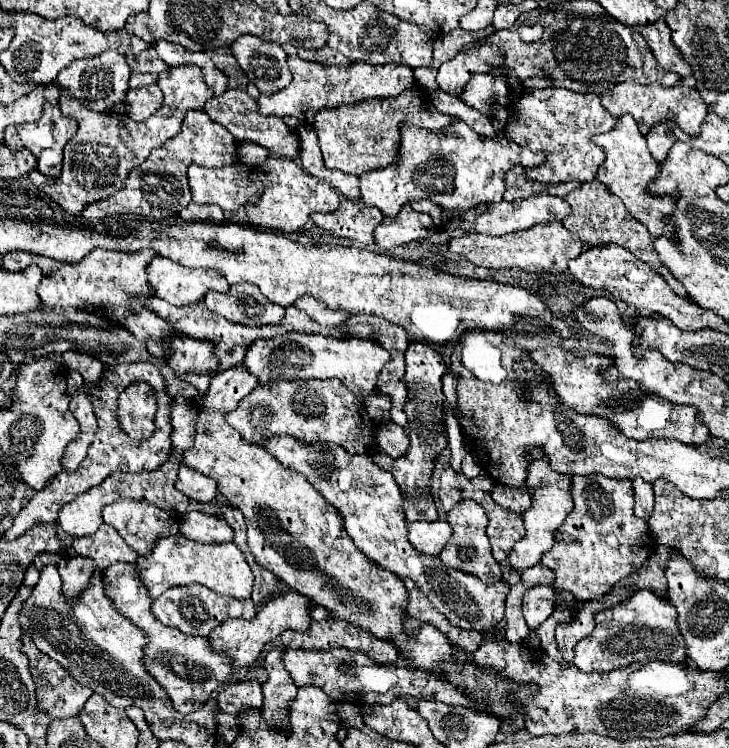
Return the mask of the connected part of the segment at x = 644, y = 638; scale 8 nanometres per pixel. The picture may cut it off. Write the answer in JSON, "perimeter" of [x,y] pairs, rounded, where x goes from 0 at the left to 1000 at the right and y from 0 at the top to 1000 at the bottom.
{"perimeter":[[[875,789],[875,794],[867,794],[848,810],[820,818],[815,845],[793,858],[787,872],[787,890],[793,890],[793,896],[815,898],[840,898],[878,882],[941,885],[938,858],[927,840],[927,816],[914,799],[905,799],[892,789]]]}

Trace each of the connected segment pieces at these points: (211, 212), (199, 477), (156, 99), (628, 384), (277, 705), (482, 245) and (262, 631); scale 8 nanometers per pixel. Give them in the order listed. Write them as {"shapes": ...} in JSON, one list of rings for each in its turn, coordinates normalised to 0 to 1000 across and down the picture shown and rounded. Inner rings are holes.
{"shapes":[[[[261,273],[258,275],[266,283],[269,294],[283,294],[283,297],[307,297],[307,286],[299,275],[269,275]]],[[[258,623],[244,626],[241,650],[247,658],[252,658],[263,668],[291,671],[296,663],[296,644],[280,634],[272,634],[269,628],[261,628]]],[[[214,112],[192,115],[184,120],[176,120],[173,126],[173,152],[184,158],[187,163],[198,163],[206,158],[217,144],[222,142],[222,123]]],[[[776,455],[776,460],[763,460],[752,468],[727,468],[727,479],[743,497],[749,497],[749,513],[763,524],[771,540],[796,553],[834,559],[840,570],[867,588],[925,586],[938,594],[966,594],[974,586],[968,570],[957,564],[952,545],[919,540],[911,532],[903,532],[903,527],[892,527],[889,521],[878,519],[870,508],[831,511],[823,503],[823,495],[831,492],[837,481],[831,476],[807,471],[796,460],[787,460],[787,455]]],[[[376,864],[362,882],[362,893],[368,898],[368,909],[359,917],[362,925],[362,944],[359,944],[359,960],[370,973],[387,973],[392,976],[392,957],[395,957],[395,939],[406,930],[409,917],[403,917],[403,909],[390,893],[387,872],[390,864]]],[[[768,297],[738,299],[727,307],[711,307],[691,316],[667,316],[667,313],[639,313],[639,318],[623,318],[615,326],[620,340],[631,340],[645,348],[650,356],[664,358],[713,358],[733,366],[771,366],[779,358],[779,348],[798,340],[796,318],[782,313]]],[[[395,789],[379,799],[373,799],[370,805],[365,805],[351,826],[346,829],[324,829],[324,826],[316,826],[310,832],[305,832],[302,837],[296,837],[288,850],[283,853],[285,856],[285,864],[291,869],[299,869],[299,874],[310,874],[310,880],[316,880],[316,888],[321,893],[321,898],[332,898],[337,896],[346,885],[354,882],[359,866],[373,858],[376,853],[381,853],[390,842],[420,842],[425,837],[425,824],[422,824],[422,807],[425,802],[403,789]]]]}

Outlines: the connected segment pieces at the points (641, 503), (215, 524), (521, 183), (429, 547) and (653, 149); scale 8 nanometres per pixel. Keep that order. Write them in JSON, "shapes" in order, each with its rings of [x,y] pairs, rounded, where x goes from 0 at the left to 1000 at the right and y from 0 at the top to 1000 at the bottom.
{"shapes":[[[[870,639],[870,663],[872,663],[872,676],[870,684],[878,693],[892,693],[894,679],[897,679],[897,655],[894,647],[881,642],[881,639]]],[[[255,684],[247,693],[247,714],[263,725],[316,725],[321,719],[318,706],[307,695],[294,693],[291,687]]],[[[705,222],[702,227],[694,230],[694,257],[691,257],[694,270],[719,267],[738,257],[749,257],[749,246],[722,238],[716,230],[716,222]]],[[[612,695],[595,698],[560,698],[560,722],[576,738],[587,743],[601,743],[615,725],[620,709]]],[[[911,166],[897,168],[897,171],[889,176],[886,187],[889,187],[889,201],[892,201],[892,206],[894,206],[900,214],[908,214],[908,211],[911,211]]]]}

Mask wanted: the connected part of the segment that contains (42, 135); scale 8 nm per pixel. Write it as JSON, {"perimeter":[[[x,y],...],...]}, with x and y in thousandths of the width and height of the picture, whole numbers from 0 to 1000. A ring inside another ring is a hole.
{"perimeter":[[[60,139],[55,160],[38,163],[33,168],[11,168],[8,182],[5,182],[5,193],[11,193],[14,201],[38,198],[49,209],[52,227],[58,233],[80,235],[85,230],[85,201],[88,201],[91,190],[96,190],[96,184],[104,179],[104,174],[107,174],[107,163],[102,163],[102,158],[88,155],[80,142]]]}

